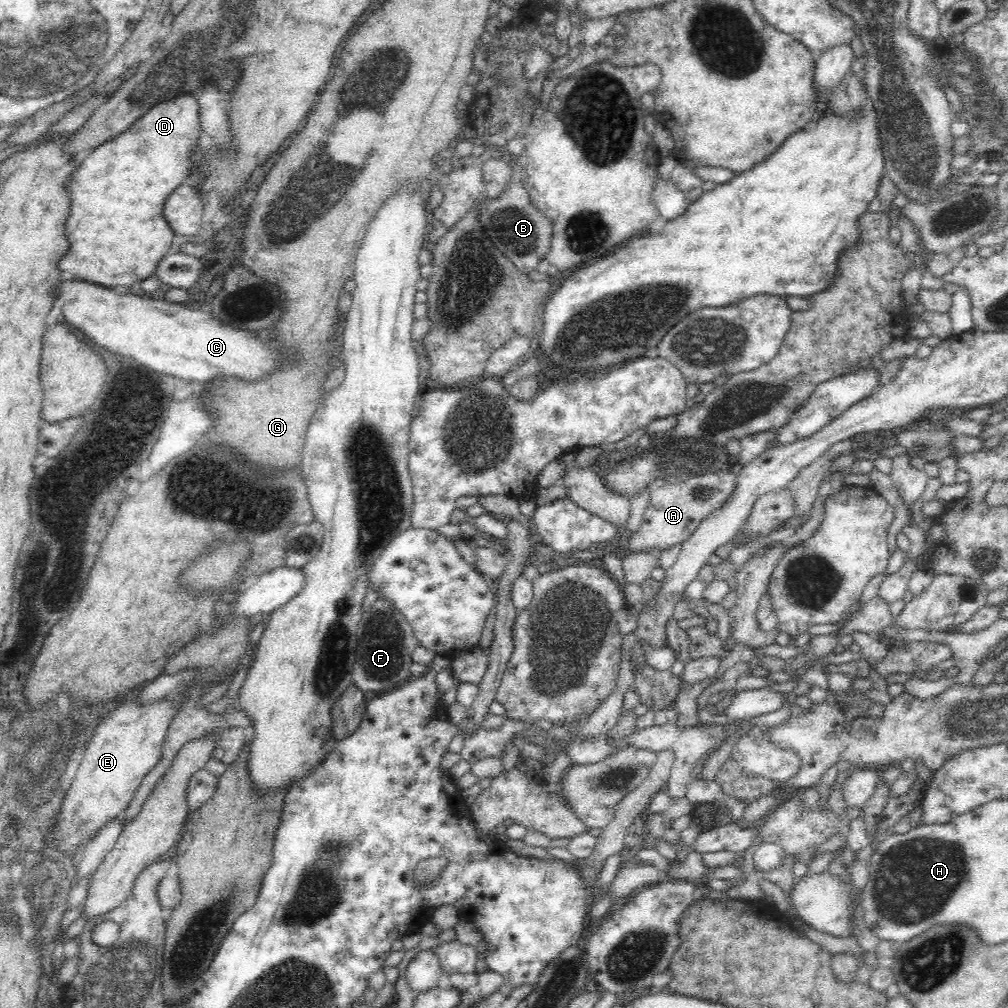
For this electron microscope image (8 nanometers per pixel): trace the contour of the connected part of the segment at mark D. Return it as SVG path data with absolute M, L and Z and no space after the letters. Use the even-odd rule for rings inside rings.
M178 92L169 99L154 103L130 128L94 148L75 166L65 184L70 200L68 220L64 226L69 247L58 260L60 271L71 272L76 279L110 289L117 286L130 288L152 275L159 259L173 250L176 236L168 223L162 220L162 202L180 184L180 180L188 176L189 158L186 158L186 150L198 145L199 138L203 136L198 134L201 128L196 98L192 92Z

